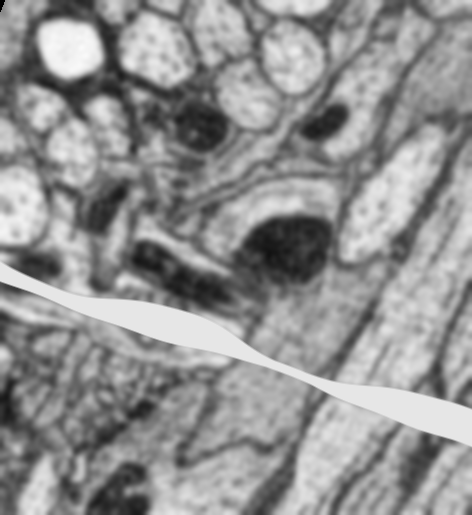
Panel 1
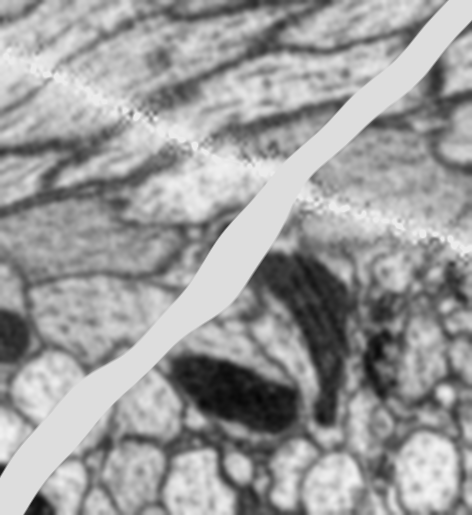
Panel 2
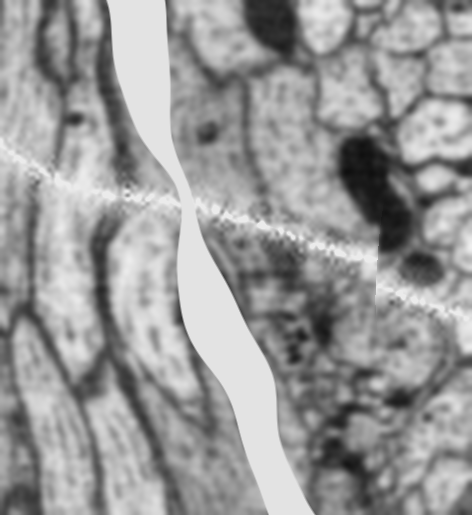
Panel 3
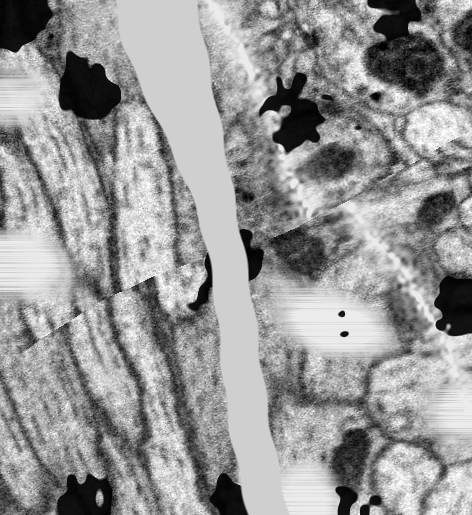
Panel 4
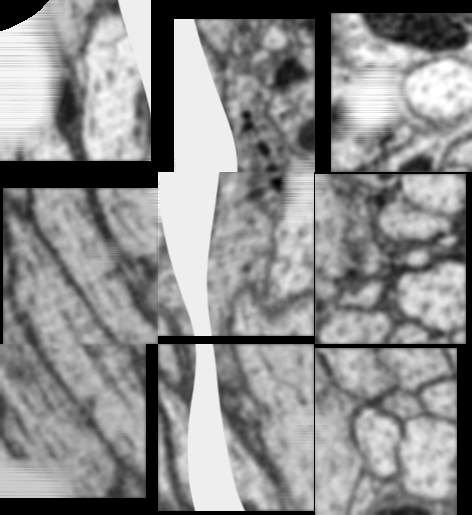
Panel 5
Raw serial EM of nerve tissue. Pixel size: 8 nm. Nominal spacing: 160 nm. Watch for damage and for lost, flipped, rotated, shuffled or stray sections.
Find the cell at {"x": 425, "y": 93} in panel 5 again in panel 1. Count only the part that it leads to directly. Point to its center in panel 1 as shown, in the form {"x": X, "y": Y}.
{"x": 12, "y": 204}

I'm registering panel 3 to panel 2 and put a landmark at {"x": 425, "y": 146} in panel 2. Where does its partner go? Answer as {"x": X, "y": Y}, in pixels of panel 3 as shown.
{"x": 187, "y": 460}

